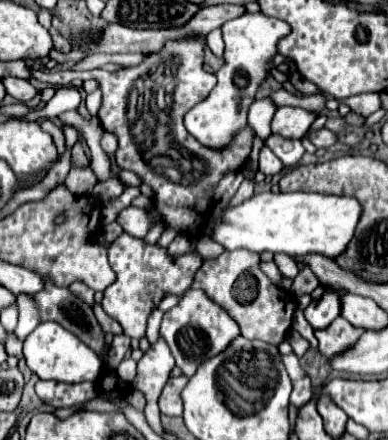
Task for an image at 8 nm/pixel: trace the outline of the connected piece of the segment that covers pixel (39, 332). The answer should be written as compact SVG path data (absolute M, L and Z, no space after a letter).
M40 323L24 341L24 359L26 365L36 373L40 379L52 379L62 383L82 383L82 381L96 381L102 369L102 361L96 357L90 347L82 345L74 333L62 329L58 323Z

